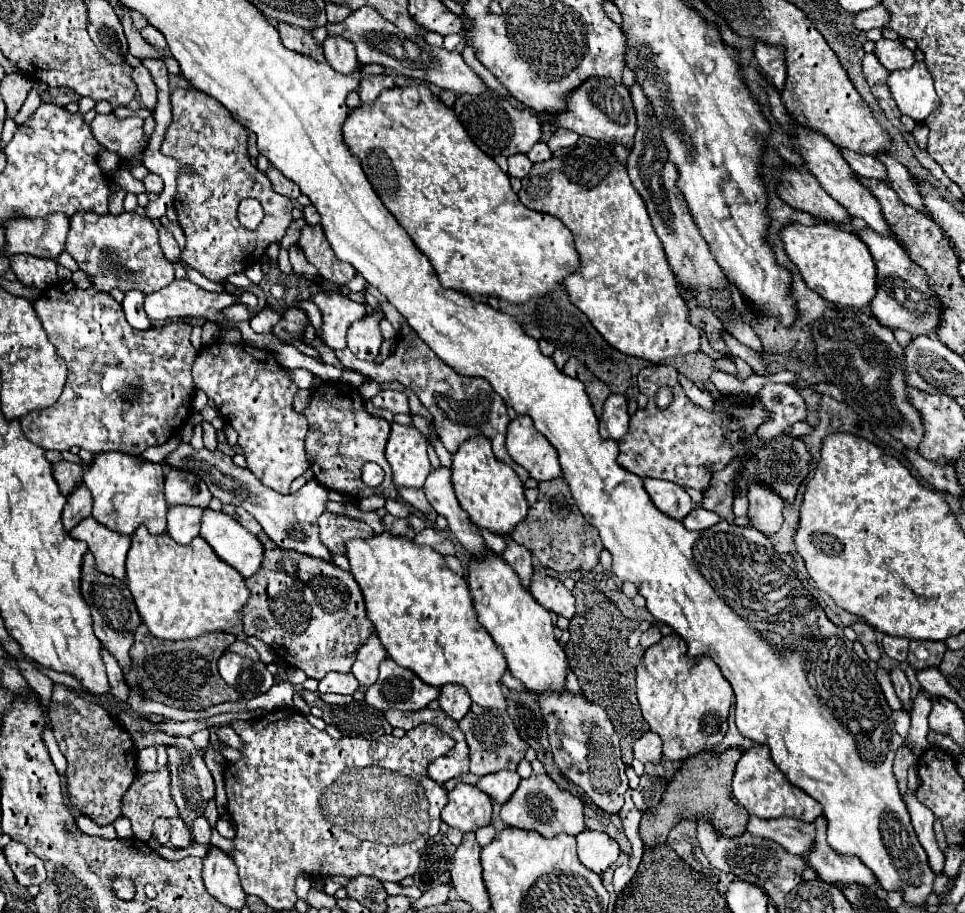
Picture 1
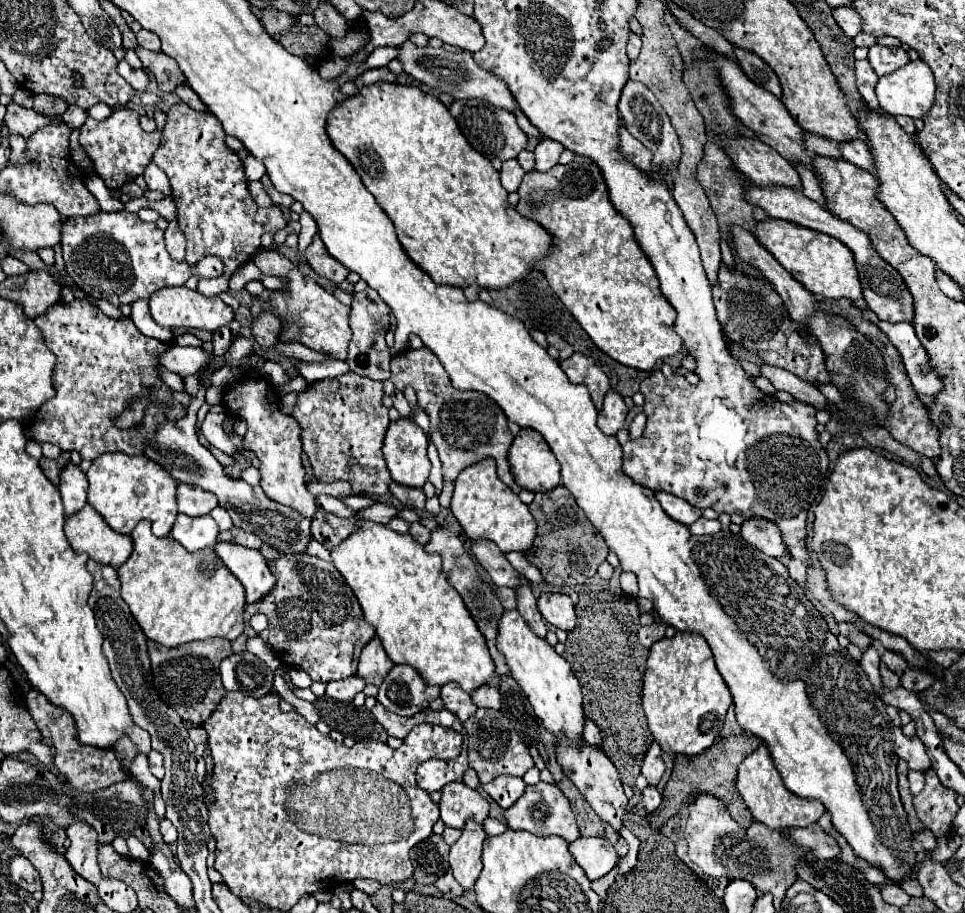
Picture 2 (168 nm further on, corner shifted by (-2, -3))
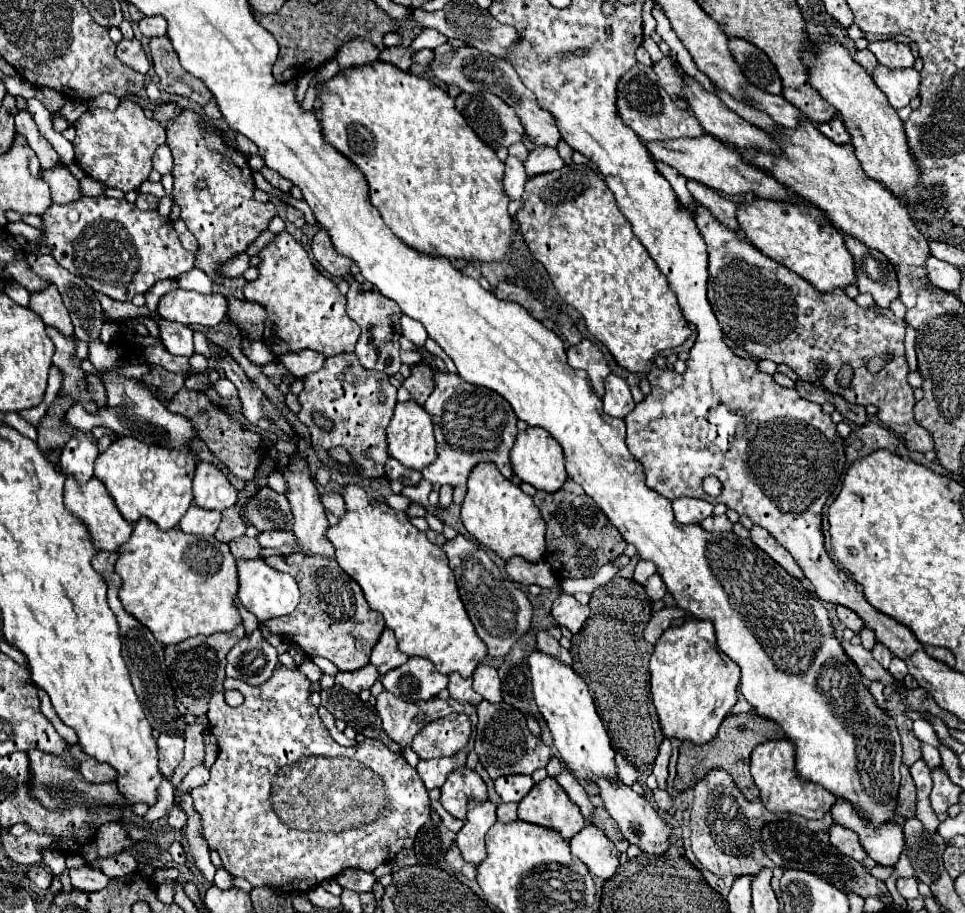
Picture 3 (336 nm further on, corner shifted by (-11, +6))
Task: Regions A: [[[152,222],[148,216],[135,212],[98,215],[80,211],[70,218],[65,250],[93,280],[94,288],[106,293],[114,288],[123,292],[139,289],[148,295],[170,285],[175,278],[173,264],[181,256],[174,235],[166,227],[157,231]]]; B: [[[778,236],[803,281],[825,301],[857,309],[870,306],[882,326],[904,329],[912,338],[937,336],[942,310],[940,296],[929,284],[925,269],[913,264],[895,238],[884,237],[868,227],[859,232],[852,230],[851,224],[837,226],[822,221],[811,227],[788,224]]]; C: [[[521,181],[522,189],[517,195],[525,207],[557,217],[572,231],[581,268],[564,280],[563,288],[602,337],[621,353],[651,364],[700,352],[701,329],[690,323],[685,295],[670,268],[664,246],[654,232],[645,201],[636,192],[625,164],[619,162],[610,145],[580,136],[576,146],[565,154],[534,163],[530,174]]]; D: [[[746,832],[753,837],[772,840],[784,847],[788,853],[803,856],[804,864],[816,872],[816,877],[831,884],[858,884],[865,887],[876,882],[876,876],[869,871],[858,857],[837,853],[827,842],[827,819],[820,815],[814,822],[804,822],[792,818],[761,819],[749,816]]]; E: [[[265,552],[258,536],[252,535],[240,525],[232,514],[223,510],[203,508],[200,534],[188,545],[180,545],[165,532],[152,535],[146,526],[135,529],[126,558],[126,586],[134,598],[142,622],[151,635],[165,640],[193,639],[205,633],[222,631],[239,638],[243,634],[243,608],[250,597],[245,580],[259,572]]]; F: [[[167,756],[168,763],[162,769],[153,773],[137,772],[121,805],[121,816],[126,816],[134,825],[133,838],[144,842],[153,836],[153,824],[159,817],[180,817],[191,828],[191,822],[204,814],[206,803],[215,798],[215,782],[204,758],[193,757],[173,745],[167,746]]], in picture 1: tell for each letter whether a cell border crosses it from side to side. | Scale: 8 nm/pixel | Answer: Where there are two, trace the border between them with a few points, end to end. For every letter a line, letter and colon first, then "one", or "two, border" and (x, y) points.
A: two, border (159, 231), (158, 241), (161, 251), (172, 264)
B: two, border (840, 227), (852, 231), (867, 247), (875, 262), (876, 291), (869, 305)
C: one
D: two, border (813, 822), (813, 842), (802, 855)
E: two, border (199, 536), (221, 559), (245, 579)
F: two, border (168, 761), (170, 795), (180, 816)

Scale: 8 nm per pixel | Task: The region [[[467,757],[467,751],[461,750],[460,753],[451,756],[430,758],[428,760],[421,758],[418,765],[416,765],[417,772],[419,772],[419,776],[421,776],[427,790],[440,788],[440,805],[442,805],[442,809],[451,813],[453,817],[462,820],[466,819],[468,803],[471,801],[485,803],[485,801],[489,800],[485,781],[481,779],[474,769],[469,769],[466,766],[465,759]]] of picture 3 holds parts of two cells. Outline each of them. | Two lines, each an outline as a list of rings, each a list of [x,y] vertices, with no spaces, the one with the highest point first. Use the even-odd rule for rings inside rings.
[[[461,750],[460,753],[451,756],[430,758],[428,760],[421,758],[418,765],[416,765],[417,772],[419,772],[427,790],[441,788],[451,772],[466,766],[465,759],[467,757],[467,751]]]
[[[467,766],[455,769],[440,788],[442,809],[457,819],[465,820],[468,803],[471,801],[485,803],[489,800],[485,784],[485,781],[474,769],[469,769]]]

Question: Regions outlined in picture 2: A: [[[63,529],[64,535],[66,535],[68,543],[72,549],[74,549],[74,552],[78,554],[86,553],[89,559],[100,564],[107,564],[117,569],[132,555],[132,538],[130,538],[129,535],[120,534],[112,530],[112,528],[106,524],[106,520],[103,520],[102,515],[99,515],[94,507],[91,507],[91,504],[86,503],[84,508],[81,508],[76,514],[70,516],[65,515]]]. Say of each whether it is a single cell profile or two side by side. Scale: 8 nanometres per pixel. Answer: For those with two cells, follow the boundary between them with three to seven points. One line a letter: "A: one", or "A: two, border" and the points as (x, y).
A: one

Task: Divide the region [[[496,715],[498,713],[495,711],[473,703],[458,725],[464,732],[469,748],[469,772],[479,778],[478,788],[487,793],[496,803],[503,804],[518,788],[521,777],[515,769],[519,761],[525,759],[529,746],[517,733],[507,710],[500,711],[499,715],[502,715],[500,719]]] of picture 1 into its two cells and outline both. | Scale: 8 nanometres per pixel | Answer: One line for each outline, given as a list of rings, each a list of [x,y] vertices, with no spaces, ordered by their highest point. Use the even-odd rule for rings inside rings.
[[[473,703],[468,713],[458,722],[469,748],[469,772],[478,778],[503,770],[514,771],[519,761],[525,759],[526,750],[529,749],[528,743],[525,743],[517,733],[507,710],[500,711],[500,719],[496,715],[498,713],[495,711]]]
[[[503,770],[480,777],[477,786],[496,803],[503,804],[510,799],[520,781],[517,771]]]

